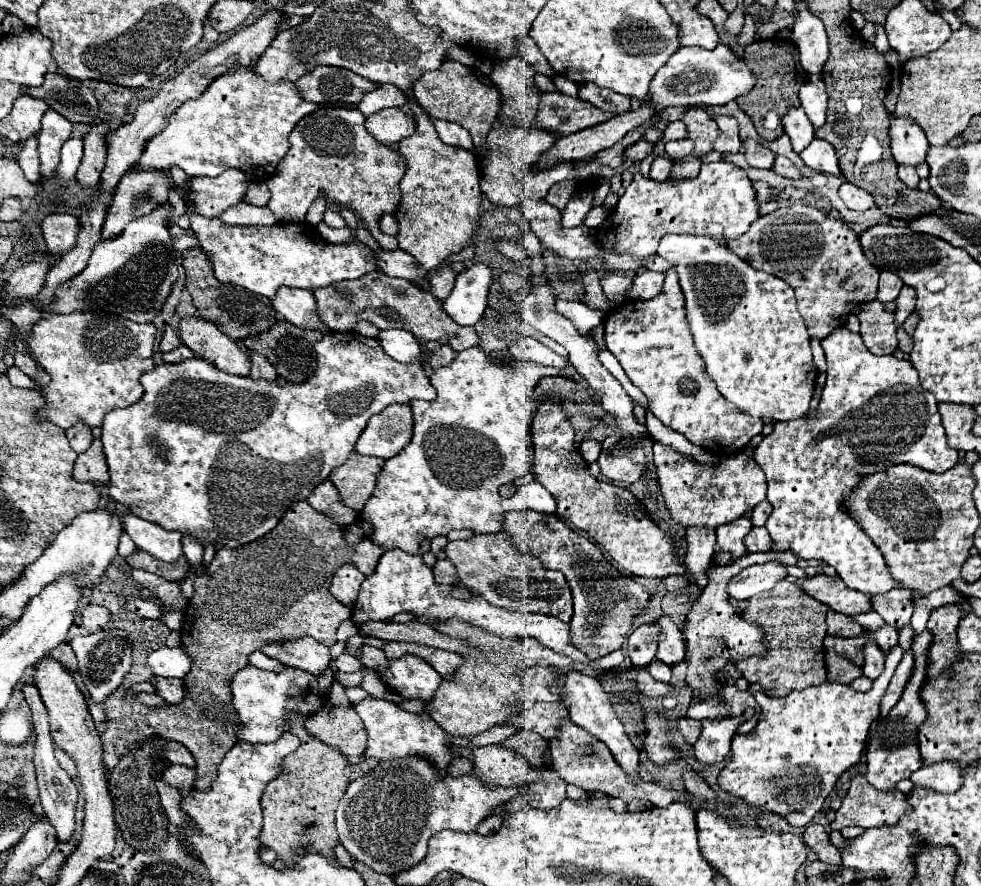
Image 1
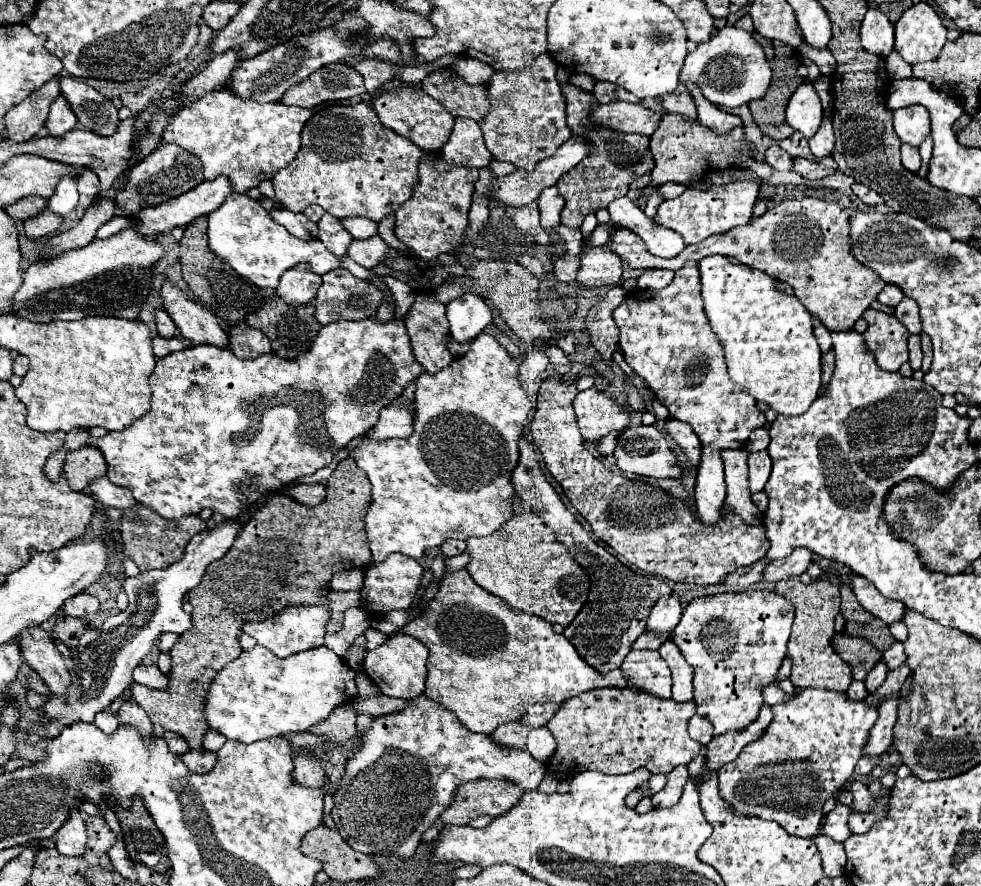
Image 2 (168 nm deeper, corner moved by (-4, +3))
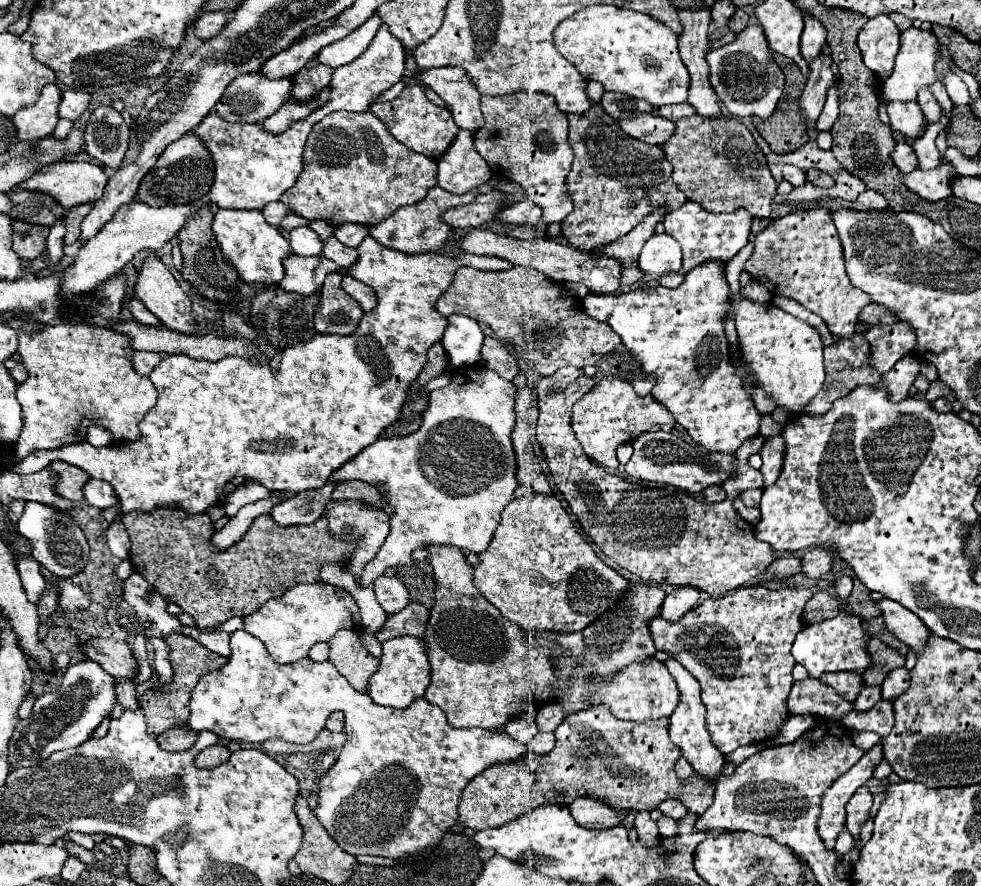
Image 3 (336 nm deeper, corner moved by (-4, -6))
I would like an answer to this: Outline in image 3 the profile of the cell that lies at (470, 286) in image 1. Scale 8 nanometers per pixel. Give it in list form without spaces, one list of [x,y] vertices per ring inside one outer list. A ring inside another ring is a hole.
[[[450,315],[442,345],[454,367],[470,367],[480,361],[484,333],[476,319],[466,315]]]

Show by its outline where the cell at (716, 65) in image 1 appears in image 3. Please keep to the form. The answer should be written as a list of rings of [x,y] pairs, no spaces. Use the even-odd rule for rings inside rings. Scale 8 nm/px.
[[[748,25],[732,43],[712,49],[706,55],[706,61],[710,65],[710,85],[730,115],[756,115],[768,119],[774,113],[784,89],[784,75],[774,63],[772,51],[764,39],[764,29],[760,25]]]

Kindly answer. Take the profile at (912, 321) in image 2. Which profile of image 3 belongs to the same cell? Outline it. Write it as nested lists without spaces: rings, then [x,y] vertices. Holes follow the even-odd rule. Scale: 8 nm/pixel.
[[[906,321],[892,325],[876,325],[864,333],[870,343],[870,363],[878,373],[888,373],[898,359],[910,355],[916,347],[916,331]]]

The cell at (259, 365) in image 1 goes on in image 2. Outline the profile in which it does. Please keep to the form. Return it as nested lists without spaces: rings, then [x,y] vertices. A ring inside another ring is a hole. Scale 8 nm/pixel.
[[[244,322],[228,328],[228,342],[230,342],[228,346],[232,348],[232,352],[242,360],[270,352],[268,338],[260,330],[250,328]]]

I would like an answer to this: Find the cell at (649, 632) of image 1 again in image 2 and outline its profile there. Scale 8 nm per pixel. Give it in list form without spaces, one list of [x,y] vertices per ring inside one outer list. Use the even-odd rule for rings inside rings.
[[[678,594],[672,596],[662,596],[648,618],[648,632],[656,632],[656,634],[668,634],[676,628],[676,624],[680,622],[682,616],[682,600]]]

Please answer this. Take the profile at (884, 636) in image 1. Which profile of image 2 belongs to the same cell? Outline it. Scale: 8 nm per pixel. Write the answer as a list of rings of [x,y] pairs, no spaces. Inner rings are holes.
[[[894,642],[886,652],[884,652],[884,664],[888,666],[888,670],[894,670],[898,666],[902,666],[906,660],[906,652],[902,648],[902,642]]]

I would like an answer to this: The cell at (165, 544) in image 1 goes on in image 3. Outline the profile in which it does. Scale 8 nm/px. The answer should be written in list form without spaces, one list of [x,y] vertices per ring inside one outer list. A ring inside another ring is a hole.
[[[90,479],[90,481],[84,485],[84,499],[86,499],[90,505],[100,507],[100,509],[116,507],[116,505],[118,505],[118,497],[116,497],[112,485],[106,483],[106,481],[100,481],[100,479]]]

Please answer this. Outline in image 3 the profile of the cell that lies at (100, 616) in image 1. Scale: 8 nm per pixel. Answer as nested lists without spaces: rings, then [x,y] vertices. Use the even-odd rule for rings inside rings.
[[[64,579],[60,607],[64,611],[84,611],[90,607],[90,599],[84,595],[84,591],[78,585],[74,585],[70,579]]]

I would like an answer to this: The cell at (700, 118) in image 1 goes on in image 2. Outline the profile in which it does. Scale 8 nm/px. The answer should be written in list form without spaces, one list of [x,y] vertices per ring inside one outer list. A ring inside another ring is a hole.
[[[676,90],[668,96],[662,96],[662,106],[666,112],[676,112],[676,114],[682,114],[686,116],[688,120],[696,120],[696,106],[694,106],[694,98],[690,96],[688,90]]]

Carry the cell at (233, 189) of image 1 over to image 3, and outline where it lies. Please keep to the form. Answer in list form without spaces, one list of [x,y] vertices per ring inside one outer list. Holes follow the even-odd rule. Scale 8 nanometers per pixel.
[[[132,201],[128,205],[122,205],[114,219],[102,227],[100,233],[96,233],[90,241],[86,241],[78,255],[74,257],[74,263],[64,271],[62,279],[62,293],[66,297],[80,295],[84,291],[96,289],[104,279],[112,277],[116,271],[120,271],[128,261],[134,259],[140,251],[158,251],[166,241],[178,235],[178,231],[184,227],[184,223],[198,215],[202,207],[210,207],[216,213],[216,205],[212,201],[196,201],[190,205],[174,205],[174,207],[150,207],[140,201]]]

